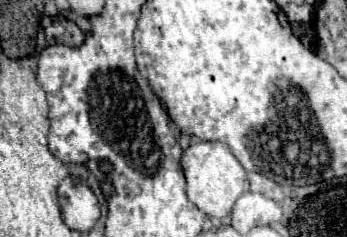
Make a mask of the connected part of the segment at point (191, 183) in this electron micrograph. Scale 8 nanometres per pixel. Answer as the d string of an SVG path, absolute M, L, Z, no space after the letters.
M200 141L190 145L182 153L182 171L186 175L188 199L210 217L226 217L232 211L236 199L248 191L246 169L238 163L238 159L230 153L230 149L220 141Z

